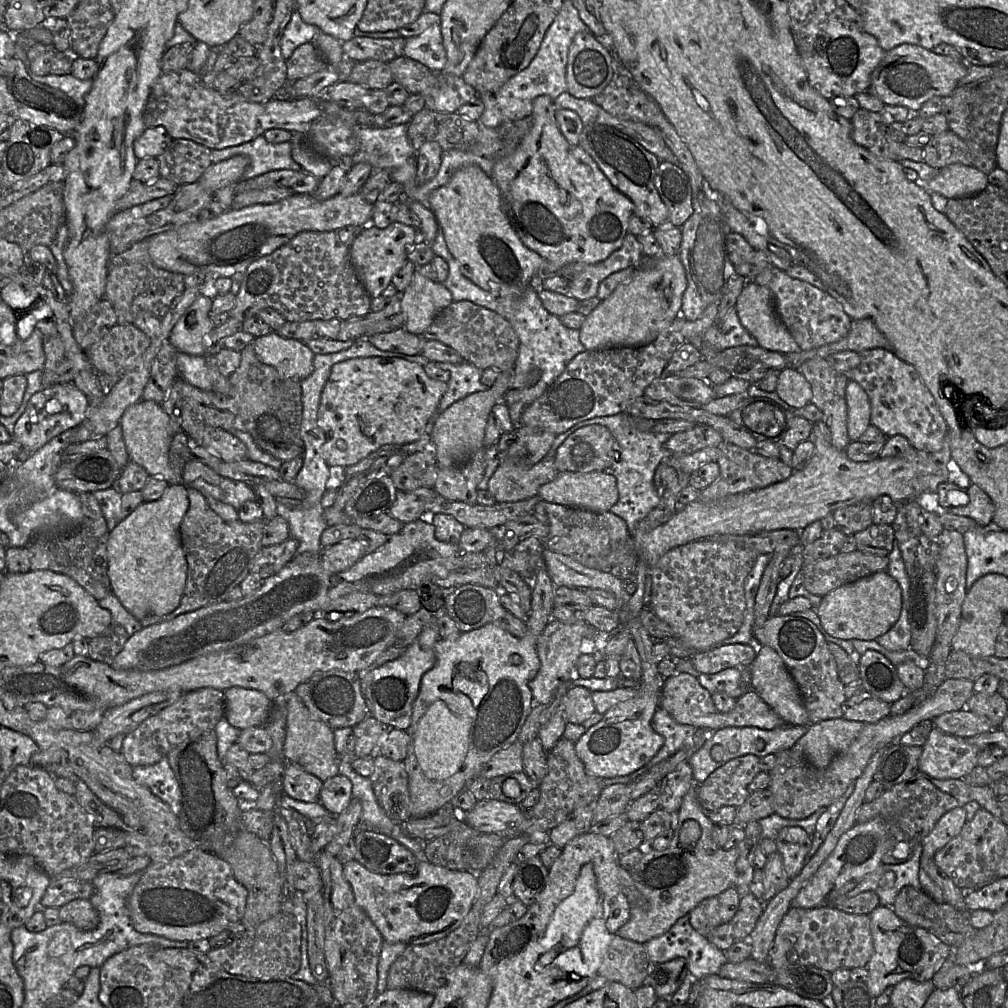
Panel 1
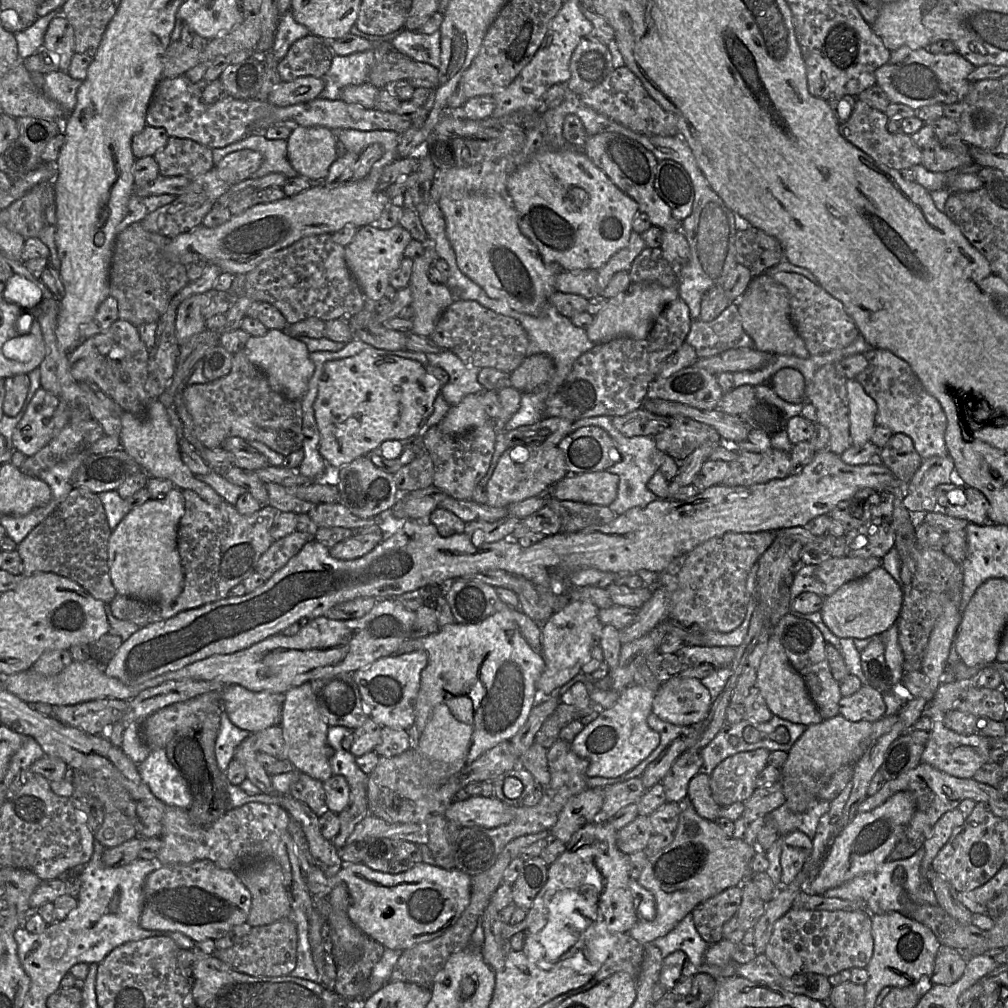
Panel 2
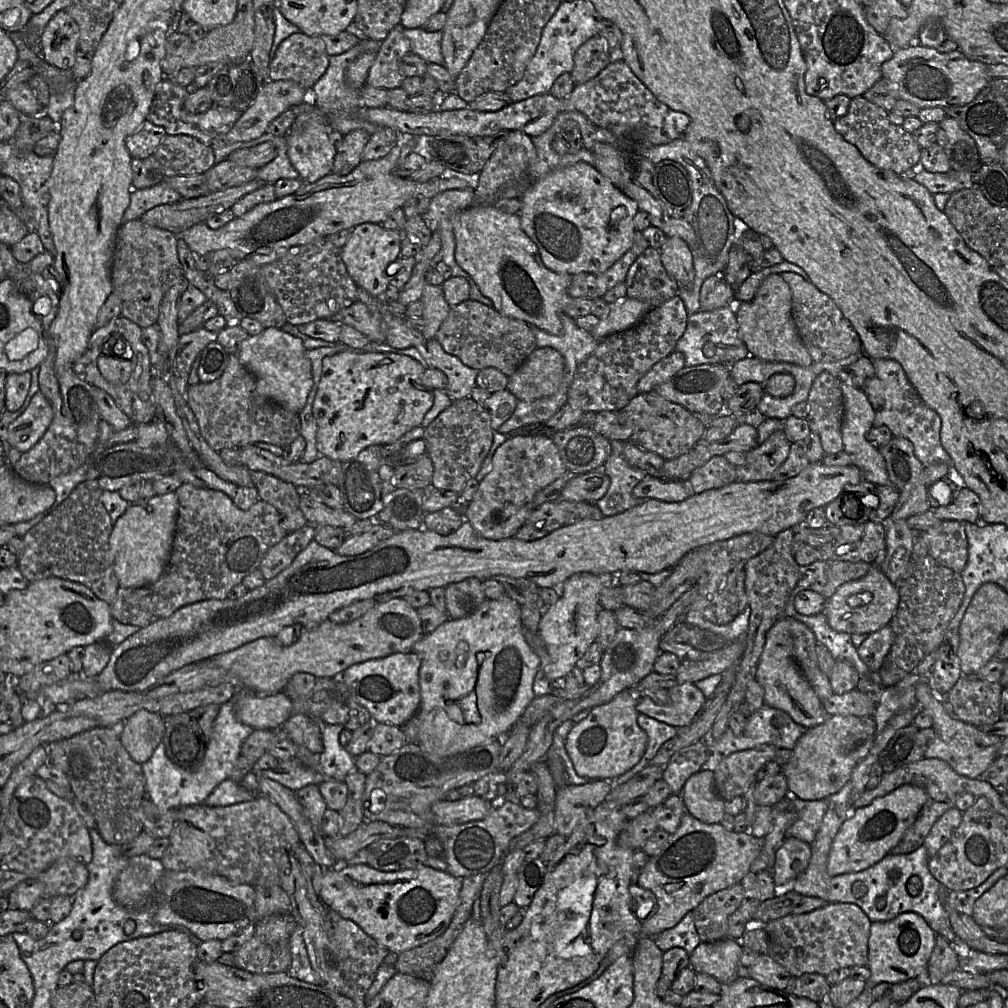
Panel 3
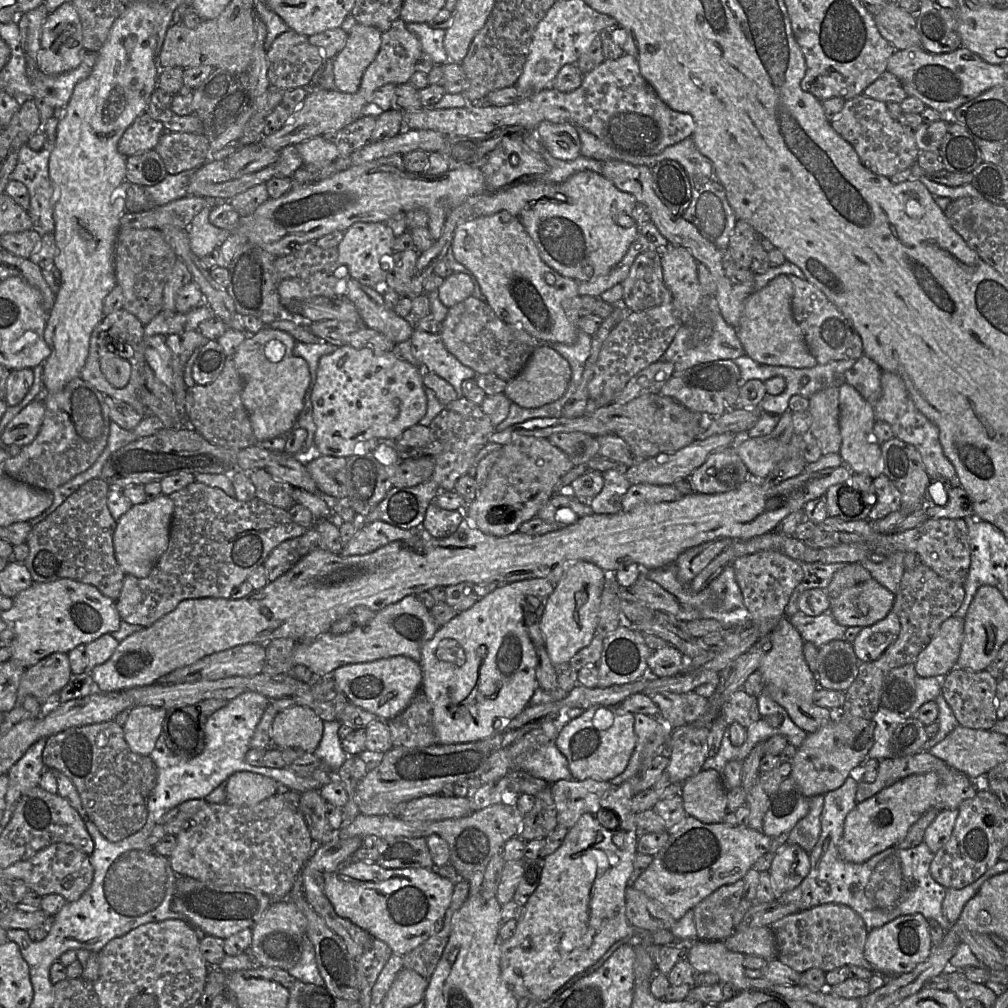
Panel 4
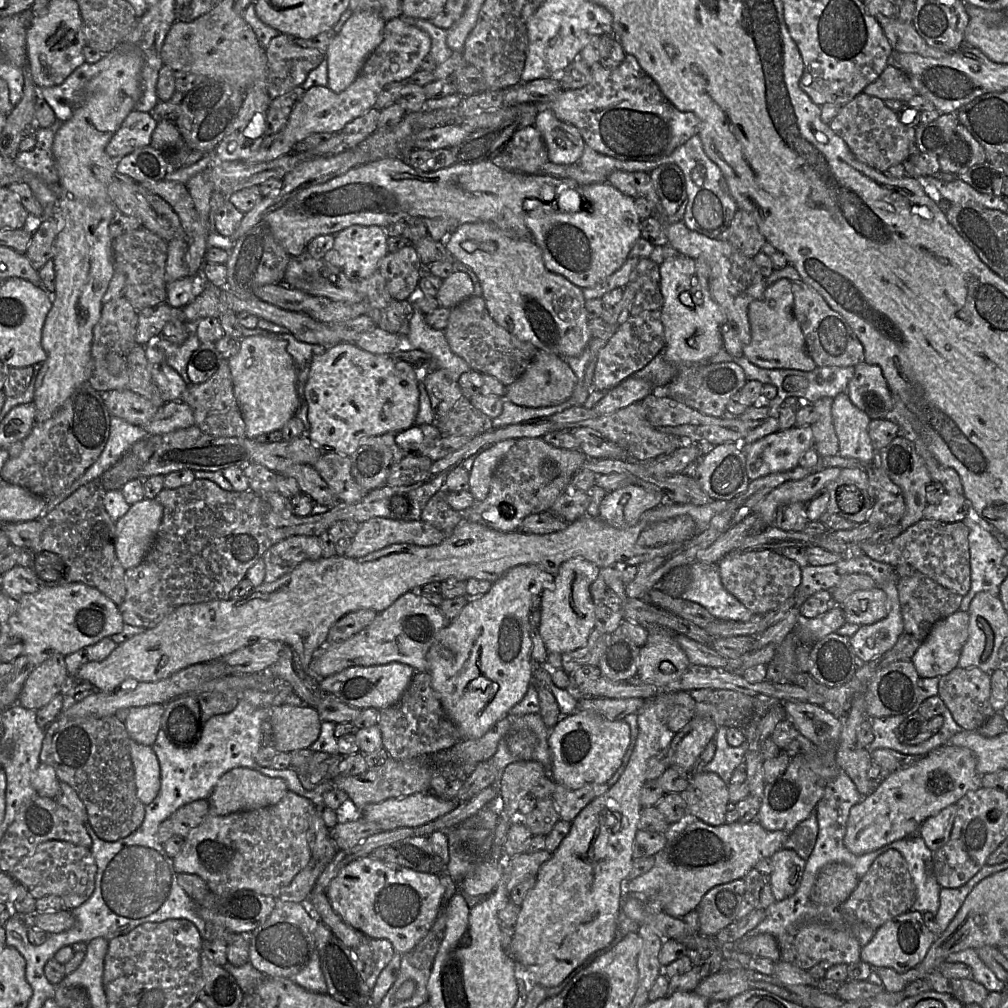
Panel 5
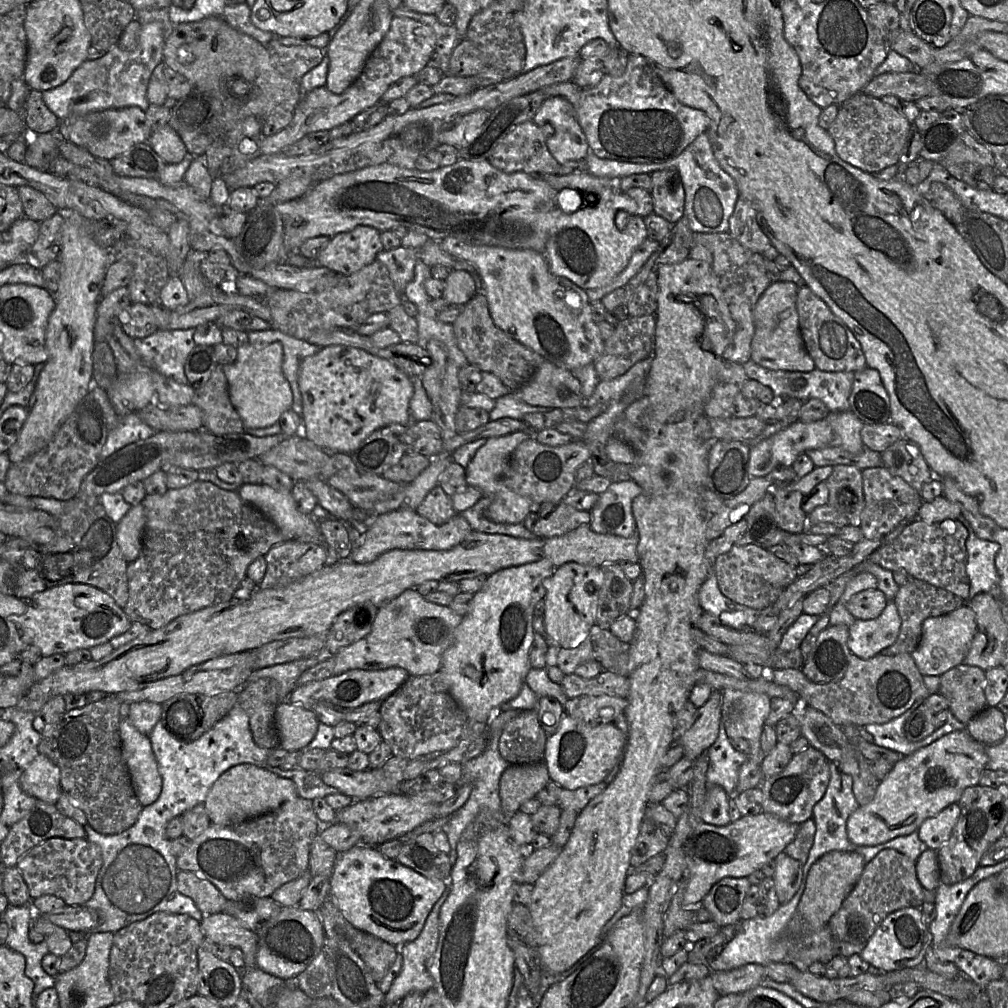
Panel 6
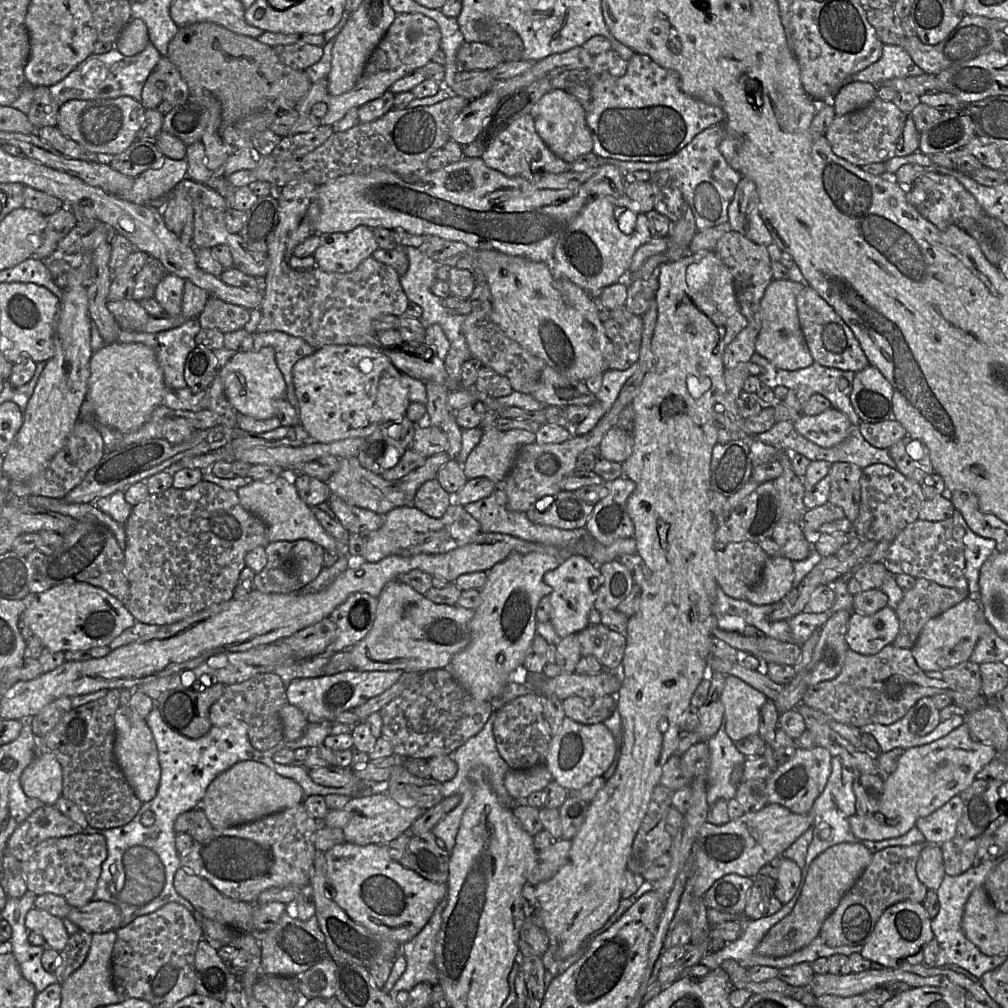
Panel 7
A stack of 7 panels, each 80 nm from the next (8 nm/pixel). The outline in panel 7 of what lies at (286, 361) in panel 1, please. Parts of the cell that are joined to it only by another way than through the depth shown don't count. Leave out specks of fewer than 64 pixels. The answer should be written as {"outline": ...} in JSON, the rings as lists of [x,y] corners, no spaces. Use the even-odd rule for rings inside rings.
{"outline":[[[271,346],[236,353],[227,364],[217,369],[224,393],[234,409],[258,420],[275,416],[275,402],[286,397],[286,383],[275,360]]]}

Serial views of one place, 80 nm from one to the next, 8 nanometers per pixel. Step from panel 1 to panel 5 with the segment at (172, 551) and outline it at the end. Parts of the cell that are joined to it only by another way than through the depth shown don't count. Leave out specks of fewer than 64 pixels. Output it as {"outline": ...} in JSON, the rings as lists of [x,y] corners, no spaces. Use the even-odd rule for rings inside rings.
{"outline":[[[143,499],[131,505],[128,512],[116,522],[115,553],[125,570],[138,566],[148,553],[163,516],[163,507],[155,499]]]}

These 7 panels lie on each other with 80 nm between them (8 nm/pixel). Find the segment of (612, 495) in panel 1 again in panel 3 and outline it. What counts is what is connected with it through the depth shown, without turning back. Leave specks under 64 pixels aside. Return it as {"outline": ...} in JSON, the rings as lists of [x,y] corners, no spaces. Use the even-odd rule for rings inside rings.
{"outline":[[[602,469],[578,475],[567,483],[560,499],[596,503],[607,493],[610,482],[610,478]]]}

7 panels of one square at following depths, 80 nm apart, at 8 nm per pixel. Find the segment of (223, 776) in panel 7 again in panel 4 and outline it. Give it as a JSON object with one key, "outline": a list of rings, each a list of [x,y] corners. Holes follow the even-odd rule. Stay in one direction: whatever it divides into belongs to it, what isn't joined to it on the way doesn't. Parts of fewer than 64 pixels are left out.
{"outline":[[[248,771],[232,774],[225,787],[226,804],[236,806],[255,805],[285,789],[270,777]]]}

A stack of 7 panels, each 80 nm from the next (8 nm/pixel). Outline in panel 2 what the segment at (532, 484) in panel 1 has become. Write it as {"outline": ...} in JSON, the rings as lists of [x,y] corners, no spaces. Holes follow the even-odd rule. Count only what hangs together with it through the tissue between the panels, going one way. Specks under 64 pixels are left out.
{"outline":[[[514,442],[501,455],[495,470],[485,486],[486,505],[504,507],[520,502],[552,487],[568,474],[563,452],[557,446],[528,446]]]}

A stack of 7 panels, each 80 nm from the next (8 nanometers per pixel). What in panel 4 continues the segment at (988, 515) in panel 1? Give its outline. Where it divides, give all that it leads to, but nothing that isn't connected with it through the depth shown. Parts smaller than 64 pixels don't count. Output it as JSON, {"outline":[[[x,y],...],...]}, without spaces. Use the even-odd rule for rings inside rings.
{"outline":[[[946,483],[947,502],[944,505],[926,505],[925,513],[929,518],[960,519],[974,516],[973,505],[967,492],[962,487],[951,487]]]}

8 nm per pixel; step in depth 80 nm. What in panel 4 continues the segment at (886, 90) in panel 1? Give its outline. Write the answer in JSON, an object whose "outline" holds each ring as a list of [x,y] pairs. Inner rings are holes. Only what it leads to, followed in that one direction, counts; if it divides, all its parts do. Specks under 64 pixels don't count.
{"outline":[[[921,46],[896,50],[888,60],[887,71],[898,78],[908,96],[918,98],[943,116],[1007,78],[1002,66],[989,64],[964,47],[944,54],[929,53]]]}

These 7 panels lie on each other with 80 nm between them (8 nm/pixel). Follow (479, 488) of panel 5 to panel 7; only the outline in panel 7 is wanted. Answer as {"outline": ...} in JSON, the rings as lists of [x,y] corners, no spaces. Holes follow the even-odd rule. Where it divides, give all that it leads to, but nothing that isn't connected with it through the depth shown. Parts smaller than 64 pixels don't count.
{"outline":[[[487,411],[479,428],[482,430],[482,436],[477,446],[471,451],[466,462],[462,464],[464,474],[467,479],[484,477],[497,484],[502,485],[509,471],[512,469],[517,452],[526,445],[534,443],[536,440],[533,432],[521,429],[509,431],[500,431],[496,427],[498,416],[493,411]]]}

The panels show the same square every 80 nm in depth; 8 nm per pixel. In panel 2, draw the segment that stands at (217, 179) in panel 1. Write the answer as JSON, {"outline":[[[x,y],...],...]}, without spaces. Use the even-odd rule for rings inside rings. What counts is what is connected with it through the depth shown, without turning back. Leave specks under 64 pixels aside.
{"outline":[[[243,149],[226,155],[214,167],[220,179],[230,185],[249,179],[250,175],[258,170],[263,162],[260,152]]]}

